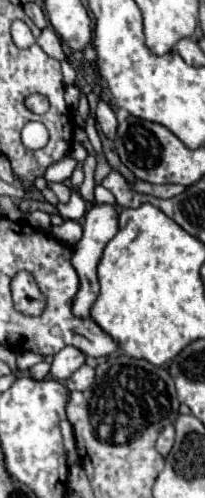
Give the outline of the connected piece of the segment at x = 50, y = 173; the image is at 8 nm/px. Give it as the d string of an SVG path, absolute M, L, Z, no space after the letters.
M67 156L63 158L59 164L51 164L51 168L47 168L47 182L65 182L71 178L73 170L77 168L77 160Z

